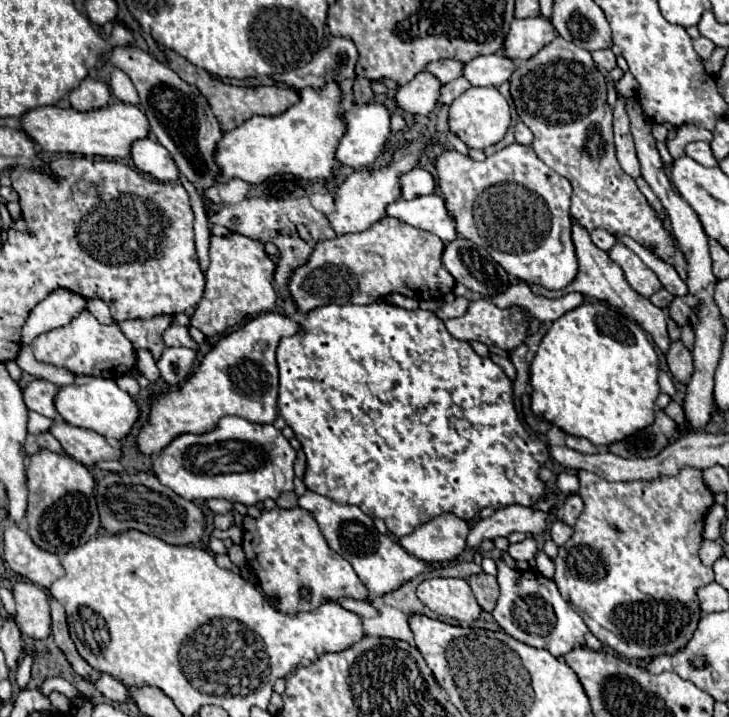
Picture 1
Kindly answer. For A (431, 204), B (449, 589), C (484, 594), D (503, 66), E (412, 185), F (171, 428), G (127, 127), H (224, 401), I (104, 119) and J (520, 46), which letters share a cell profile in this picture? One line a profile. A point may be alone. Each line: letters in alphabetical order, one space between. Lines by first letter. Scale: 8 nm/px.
A
B
C
D
E
F H
G I
J

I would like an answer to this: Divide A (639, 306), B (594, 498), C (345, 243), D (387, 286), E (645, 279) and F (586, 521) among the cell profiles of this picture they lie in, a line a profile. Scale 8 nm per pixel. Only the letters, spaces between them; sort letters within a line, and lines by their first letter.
A
B F
C D
E

